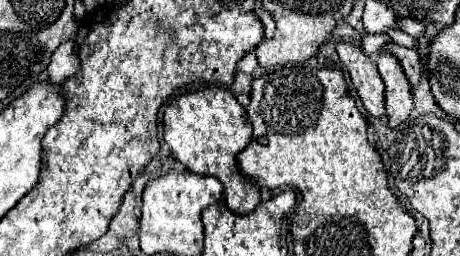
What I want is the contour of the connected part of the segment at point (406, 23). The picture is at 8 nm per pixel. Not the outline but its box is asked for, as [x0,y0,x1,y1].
[399,18,425,38]

